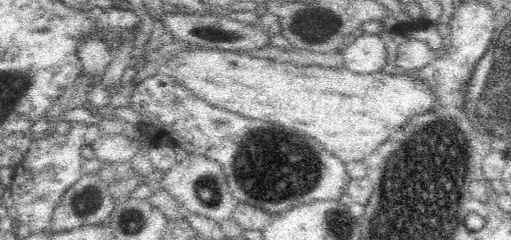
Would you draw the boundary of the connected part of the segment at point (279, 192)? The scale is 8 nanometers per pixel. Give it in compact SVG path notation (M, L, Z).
M163 70L142 79L141 83L135 85L128 106L138 112L141 119L136 126L136 132L145 134L152 146L168 145L173 149L178 146L188 154L204 155L220 162L224 166L226 182L234 198L238 202L251 204L272 215L290 210L303 202L338 201L345 194L345 186L351 180L345 164L313 138L296 136L294 131L290 130L288 132L276 130L274 124L254 122L250 118L242 118L236 113L212 106L205 100L193 96L188 89L177 84Z

